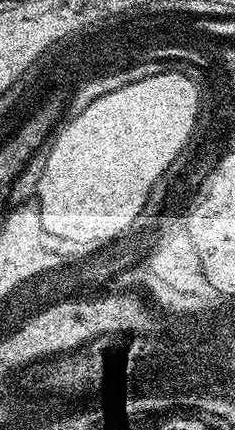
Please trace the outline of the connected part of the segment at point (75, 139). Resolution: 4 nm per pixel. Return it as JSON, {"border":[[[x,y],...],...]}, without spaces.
{"border":[[[170,71],[151,75],[139,82],[129,83],[117,91],[111,91],[110,94],[86,104],[85,110],[78,117],[71,118],[69,122],[66,120],[60,126],[59,132],[52,138],[50,155],[47,156],[47,165],[43,170],[42,181],[39,183],[36,195],[37,198],[43,199],[45,225],[49,225],[49,229],[53,229],[53,233],[58,233],[60,237],[73,237],[73,241],[105,241],[105,237],[113,237],[113,233],[117,233],[117,229],[125,229],[125,225],[129,225],[129,221],[133,221],[133,213],[137,213],[137,209],[143,209],[141,201],[145,201],[145,189],[149,189],[149,185],[153,185],[153,177],[157,177],[157,173],[161,173],[161,169],[165,169],[165,165],[169,165],[170,158],[177,153],[177,149],[181,149],[181,143],[185,141],[185,137],[189,137],[189,128],[193,125],[193,109],[197,109],[197,93],[193,93],[193,85],[189,85],[189,81],[185,81],[185,79],[186,75],[180,71]]]}

